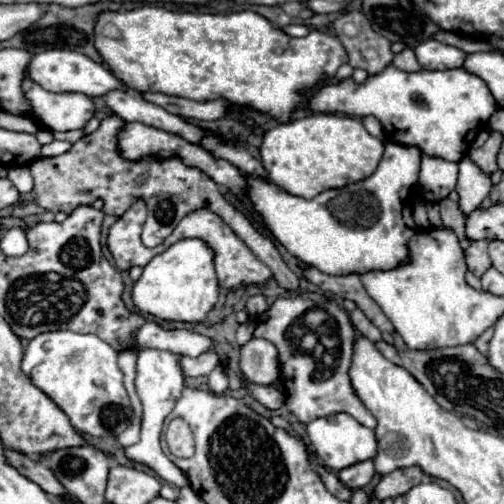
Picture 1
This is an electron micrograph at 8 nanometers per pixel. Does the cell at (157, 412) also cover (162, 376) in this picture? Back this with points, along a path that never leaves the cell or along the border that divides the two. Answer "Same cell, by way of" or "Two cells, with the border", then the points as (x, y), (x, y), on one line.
Same cell, by way of (154, 392)

